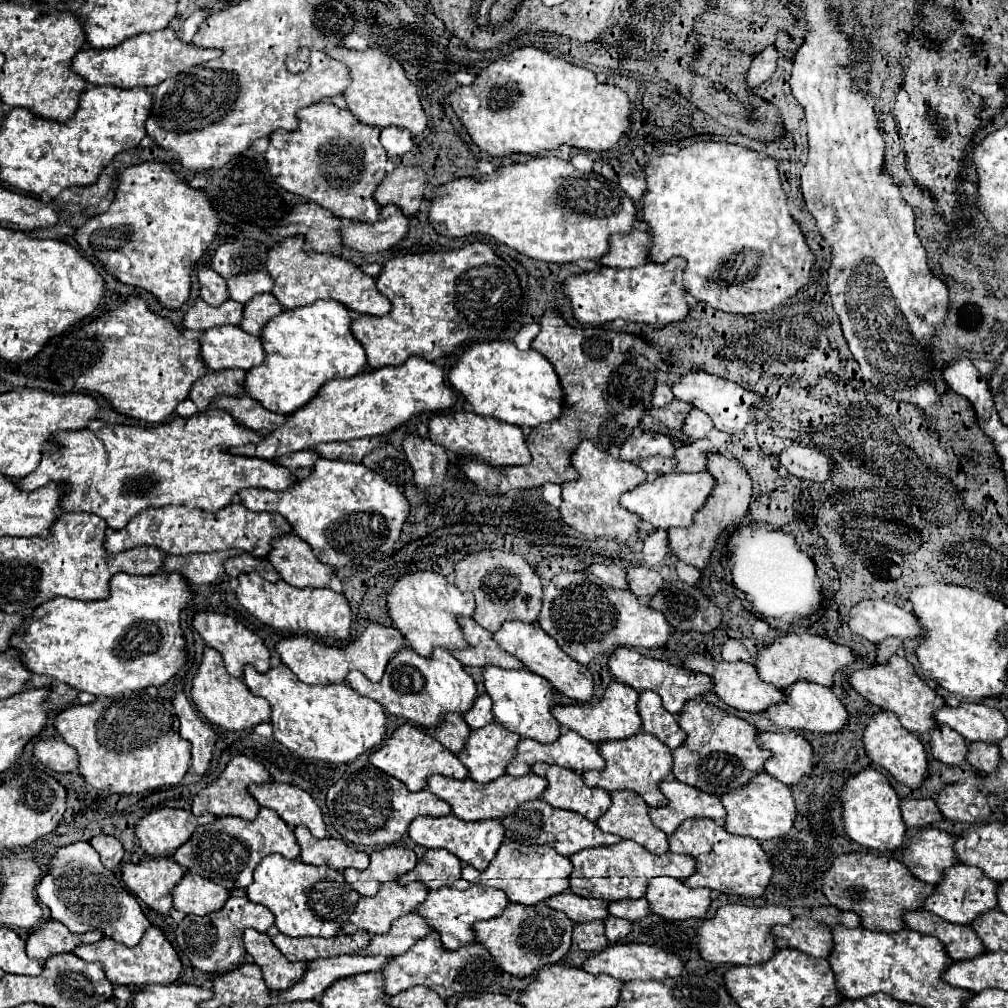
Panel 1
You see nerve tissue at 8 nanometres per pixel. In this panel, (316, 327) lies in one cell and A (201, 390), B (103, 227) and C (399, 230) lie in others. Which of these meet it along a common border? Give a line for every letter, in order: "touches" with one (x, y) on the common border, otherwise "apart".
A: touches (243, 383)
B: apart
C: apart

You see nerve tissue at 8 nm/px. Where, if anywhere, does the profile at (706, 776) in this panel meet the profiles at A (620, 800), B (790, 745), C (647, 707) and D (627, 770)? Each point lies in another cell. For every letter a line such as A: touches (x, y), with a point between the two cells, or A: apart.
A: apart
B: touches (765, 749)
C: touches (684, 732)
D: touches (671, 764)

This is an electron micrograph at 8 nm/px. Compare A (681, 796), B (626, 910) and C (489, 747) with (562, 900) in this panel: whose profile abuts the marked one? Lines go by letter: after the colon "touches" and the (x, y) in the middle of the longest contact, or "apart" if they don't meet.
A: apart
B: touches (608, 909)
C: apart

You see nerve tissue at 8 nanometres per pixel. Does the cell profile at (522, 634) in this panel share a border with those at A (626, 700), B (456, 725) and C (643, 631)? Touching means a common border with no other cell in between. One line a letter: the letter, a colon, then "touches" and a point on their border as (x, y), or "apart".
A: touches (586, 701)
B: apart
C: touches (559, 646)

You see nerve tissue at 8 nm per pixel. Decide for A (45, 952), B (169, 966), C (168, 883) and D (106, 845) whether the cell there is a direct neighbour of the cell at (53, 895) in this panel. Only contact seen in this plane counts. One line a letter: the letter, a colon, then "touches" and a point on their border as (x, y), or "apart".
A: touches (77, 932)
B: touches (125, 944)
C: touches (127, 888)
D: touches (99, 858)

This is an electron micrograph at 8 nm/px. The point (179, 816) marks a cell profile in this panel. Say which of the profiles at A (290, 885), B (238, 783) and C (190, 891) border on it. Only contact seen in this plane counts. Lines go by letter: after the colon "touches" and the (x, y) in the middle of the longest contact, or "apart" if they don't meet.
A: apart
B: touches (203, 814)
C: apart

